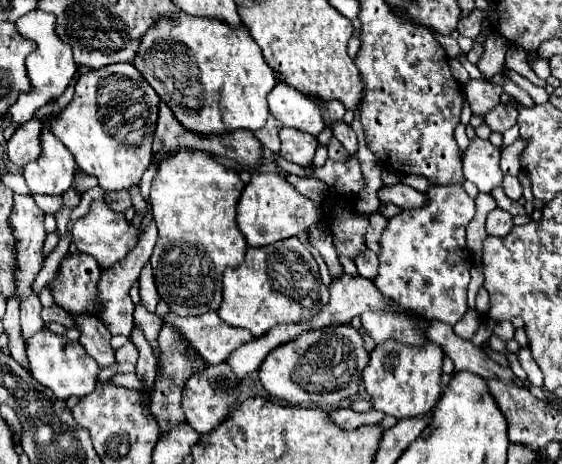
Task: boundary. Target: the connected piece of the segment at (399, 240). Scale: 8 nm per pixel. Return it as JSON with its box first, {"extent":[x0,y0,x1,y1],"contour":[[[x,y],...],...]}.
{"extent":[372,184,474,324],"contour":[[[460,184],[430,188],[426,206],[404,210],[388,220],[388,228],[380,238],[380,270],[372,282],[384,296],[416,310],[424,318],[456,324],[468,308],[466,288],[472,264],[464,228],[472,218],[474,198],[470,198]]]}

